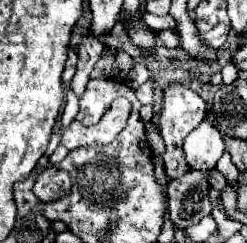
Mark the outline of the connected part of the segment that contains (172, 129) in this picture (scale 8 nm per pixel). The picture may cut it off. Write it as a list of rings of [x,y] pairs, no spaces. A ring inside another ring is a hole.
[[[167,83],[163,87],[163,105],[161,105],[161,113],[159,113],[159,123],[157,123],[157,129],[159,133],[163,135],[165,139],[165,145],[167,145],[167,151],[165,151],[165,169],[167,169],[167,175],[169,177],[181,177],[183,173],[189,171],[185,159],[183,159],[183,139],[187,137],[187,133],[191,133],[201,121],[205,121],[207,117],[207,105],[205,101],[195,93],[191,91],[187,85],[181,85],[181,83]]]

